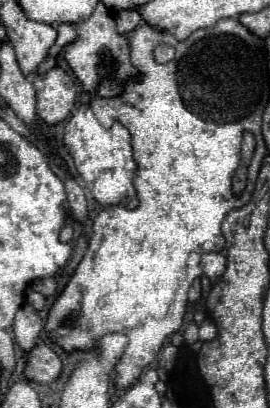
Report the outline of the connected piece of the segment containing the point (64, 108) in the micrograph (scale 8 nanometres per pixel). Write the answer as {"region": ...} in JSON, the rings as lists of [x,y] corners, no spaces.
{"region":[[[52,67],[46,75],[38,75],[32,81],[36,85],[38,117],[48,125],[64,121],[74,107],[76,91],[68,81],[68,75],[60,67]]]}

